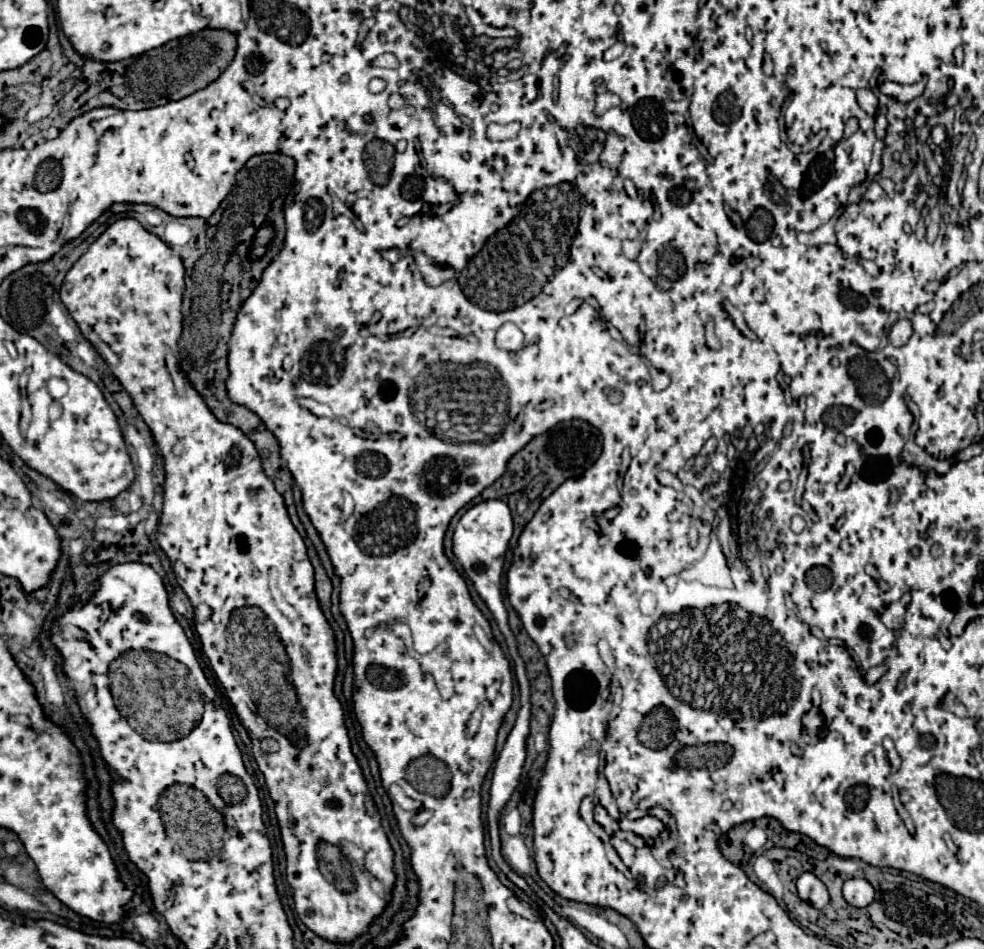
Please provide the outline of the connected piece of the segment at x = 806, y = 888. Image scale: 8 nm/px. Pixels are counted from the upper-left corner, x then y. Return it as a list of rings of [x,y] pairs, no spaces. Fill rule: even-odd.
[[[803,873],[797,879],[797,893],[805,903],[813,905],[815,909],[823,909],[829,903],[827,887],[813,873]]]

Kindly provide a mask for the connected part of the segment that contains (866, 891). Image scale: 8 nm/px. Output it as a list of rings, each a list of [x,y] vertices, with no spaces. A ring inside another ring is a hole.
[[[849,879],[843,885],[843,897],[853,907],[867,907],[873,901],[875,891],[865,879]]]

